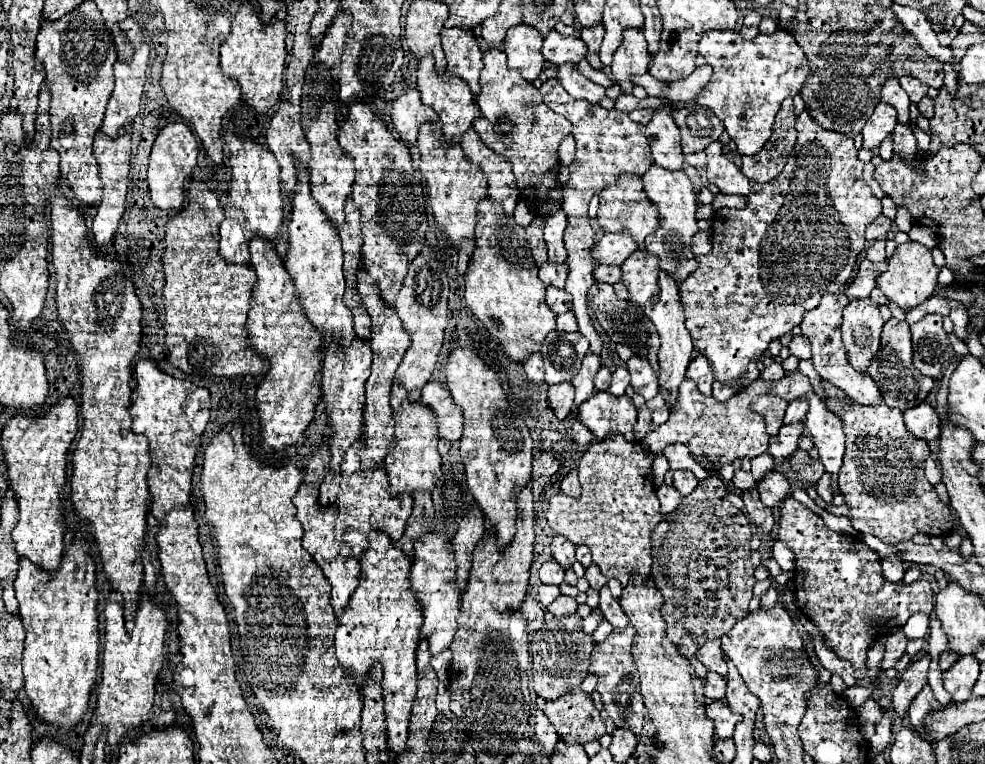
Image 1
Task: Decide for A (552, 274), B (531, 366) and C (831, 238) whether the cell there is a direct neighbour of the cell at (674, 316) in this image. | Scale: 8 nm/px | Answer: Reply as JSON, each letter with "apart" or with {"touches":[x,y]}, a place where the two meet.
{"A":"apart","B":"apart","C":{"touches":[683,316]}}

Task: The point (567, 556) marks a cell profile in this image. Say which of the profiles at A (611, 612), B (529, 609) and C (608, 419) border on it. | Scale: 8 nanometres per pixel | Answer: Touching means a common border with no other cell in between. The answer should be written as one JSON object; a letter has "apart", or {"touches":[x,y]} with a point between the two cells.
{"A":"apart","B":"apart","C":"apart"}

